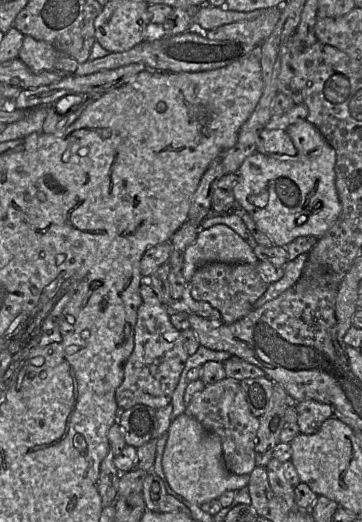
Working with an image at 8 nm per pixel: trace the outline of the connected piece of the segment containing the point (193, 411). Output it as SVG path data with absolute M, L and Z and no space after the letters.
M225 377L207 384L193 396L184 413L195 418L205 430L219 436L224 464L230 472L237 475L249 475L252 472L256 467L255 439L260 421L251 413L240 381Z

